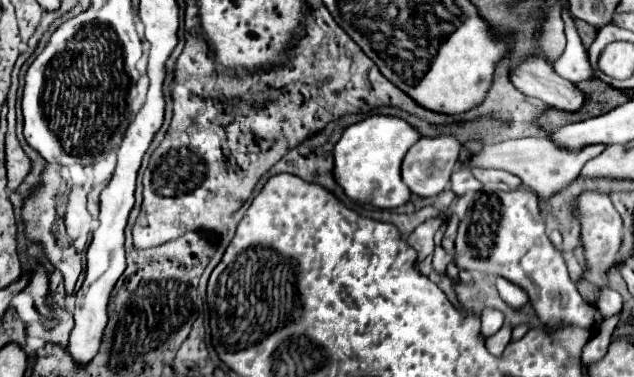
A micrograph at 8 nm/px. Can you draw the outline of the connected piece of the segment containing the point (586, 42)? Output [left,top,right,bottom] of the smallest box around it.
[577,21,597,49]

